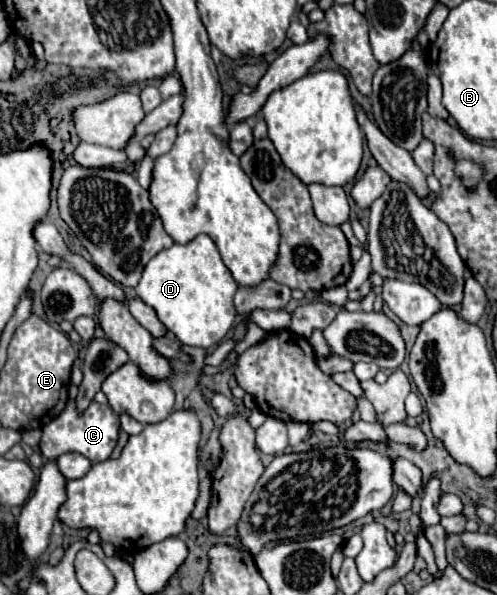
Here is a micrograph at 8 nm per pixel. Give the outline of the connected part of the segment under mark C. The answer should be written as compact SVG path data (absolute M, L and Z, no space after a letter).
M69 399L63 413L43 427L39 449L47 461L57 459L63 453L81 453L91 463L99 463L111 457L111 451L115 449L117 439L119 439L119 415L109 405L99 405L97 401L91 401L89 407L79 415L75 401Z

